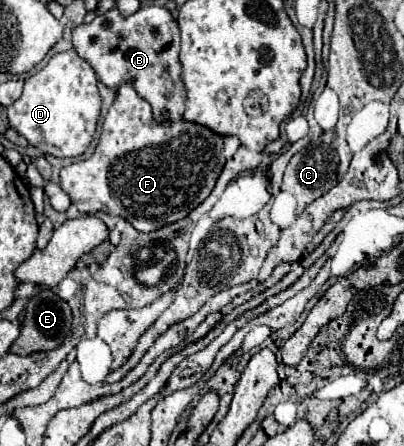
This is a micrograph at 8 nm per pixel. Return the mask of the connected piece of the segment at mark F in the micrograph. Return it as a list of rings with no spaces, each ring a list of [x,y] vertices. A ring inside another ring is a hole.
[[[131,84],[117,90],[115,102],[103,122],[99,144],[89,160],[73,162],[61,170],[61,188],[83,214],[109,212],[129,220],[139,232],[153,232],[165,224],[185,218],[195,210],[213,190],[221,168],[225,164],[223,138],[201,124],[185,120],[171,124],[157,124],[151,116],[151,106],[137,96]]]

